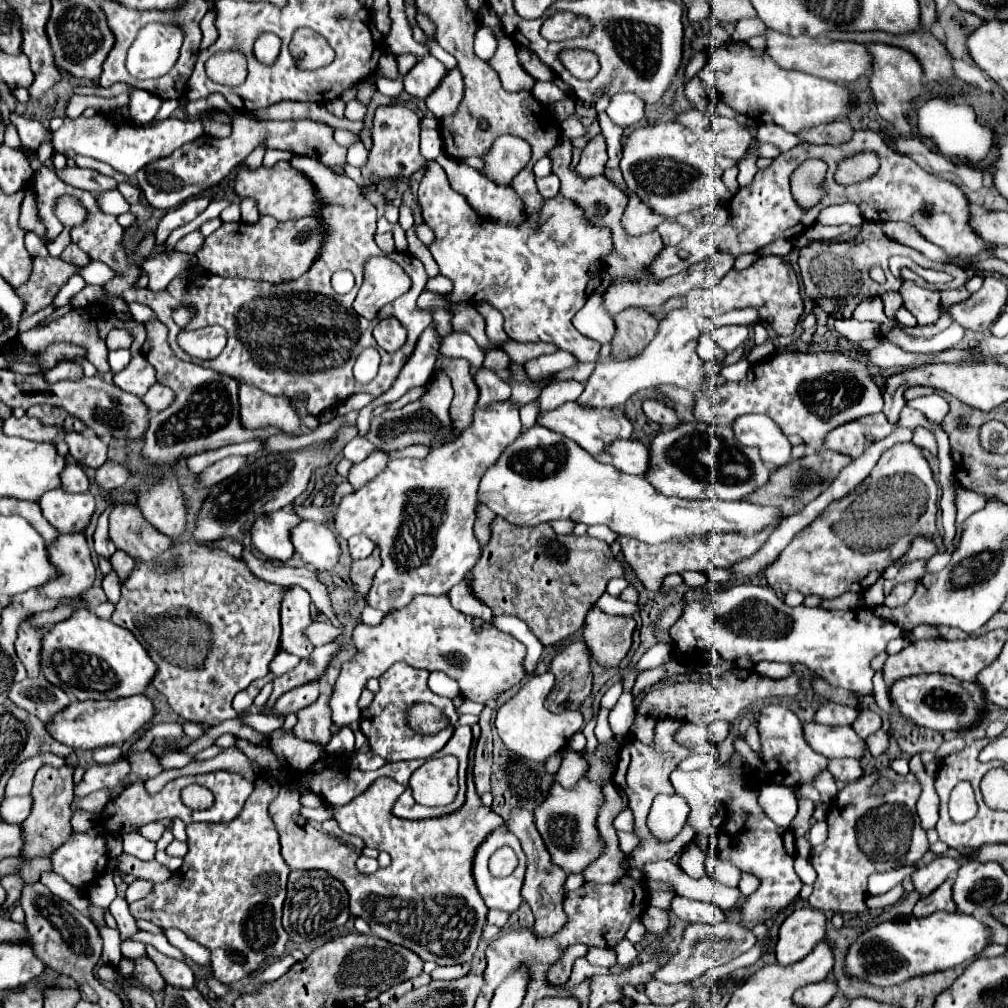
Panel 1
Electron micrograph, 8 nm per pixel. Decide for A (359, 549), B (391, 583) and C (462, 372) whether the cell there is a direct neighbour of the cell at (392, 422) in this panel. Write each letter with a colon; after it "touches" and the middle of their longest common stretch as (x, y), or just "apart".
A: apart
B: touches (446, 443)
C: touches (452, 398)

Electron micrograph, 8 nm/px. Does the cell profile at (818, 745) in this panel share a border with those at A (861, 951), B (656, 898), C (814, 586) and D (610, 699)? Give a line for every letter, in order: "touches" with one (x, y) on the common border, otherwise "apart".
A: apart
B: apart
C: apart
D: apart

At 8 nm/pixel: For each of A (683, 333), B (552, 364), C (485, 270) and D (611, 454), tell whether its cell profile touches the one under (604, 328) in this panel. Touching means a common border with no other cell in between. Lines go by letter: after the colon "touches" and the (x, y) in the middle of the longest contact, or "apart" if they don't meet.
A: apart
B: apart
C: touches (578, 330)
D: apart

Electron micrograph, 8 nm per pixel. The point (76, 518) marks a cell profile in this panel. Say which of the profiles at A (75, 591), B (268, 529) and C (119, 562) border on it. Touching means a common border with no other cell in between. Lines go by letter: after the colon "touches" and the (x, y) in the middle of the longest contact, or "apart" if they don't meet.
A: touches (72, 533)
B: apart
C: apart

